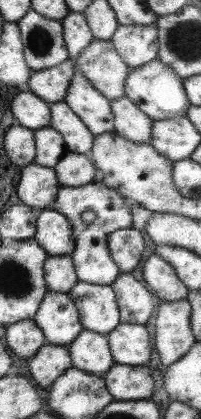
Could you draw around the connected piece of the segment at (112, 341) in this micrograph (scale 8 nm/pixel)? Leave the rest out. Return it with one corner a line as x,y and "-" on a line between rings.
119,323
106,336
115,364
140,366
148,363
151,347
144,325

